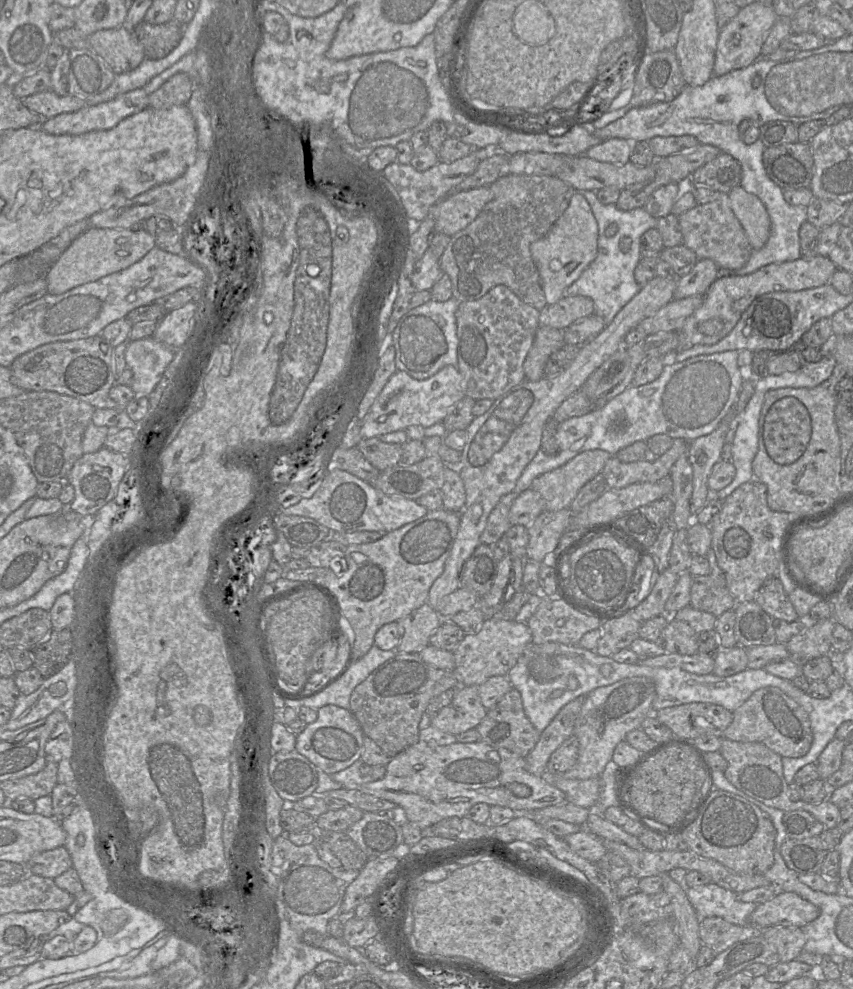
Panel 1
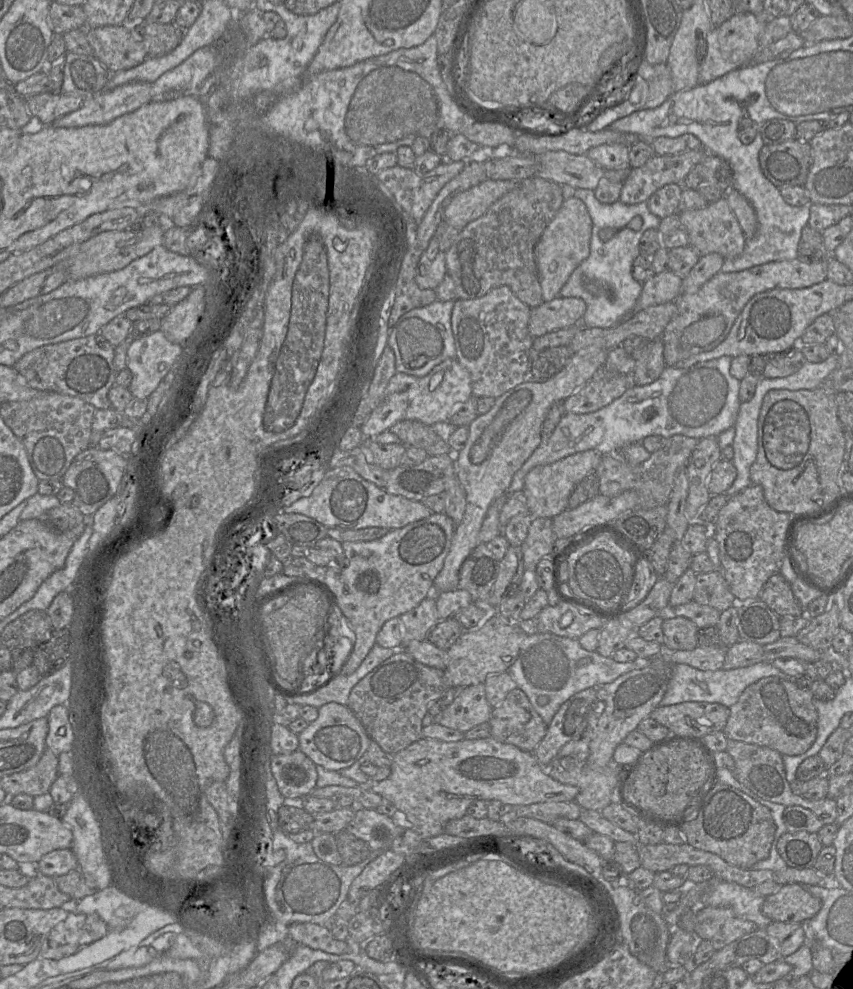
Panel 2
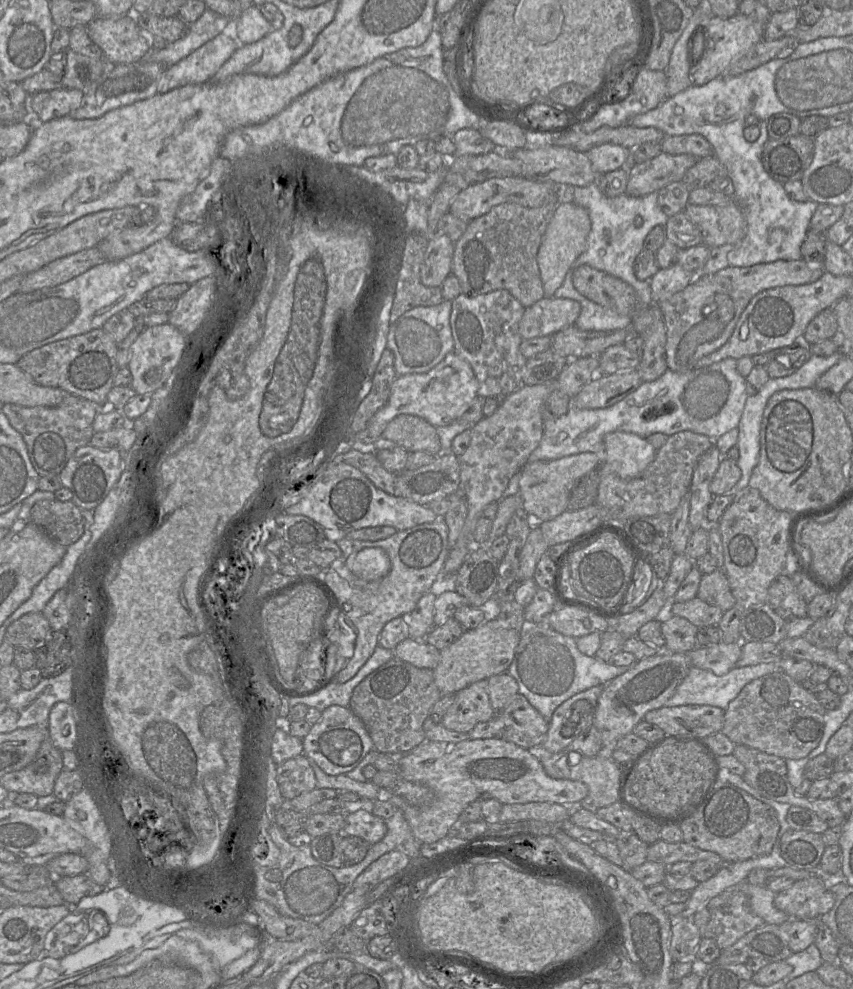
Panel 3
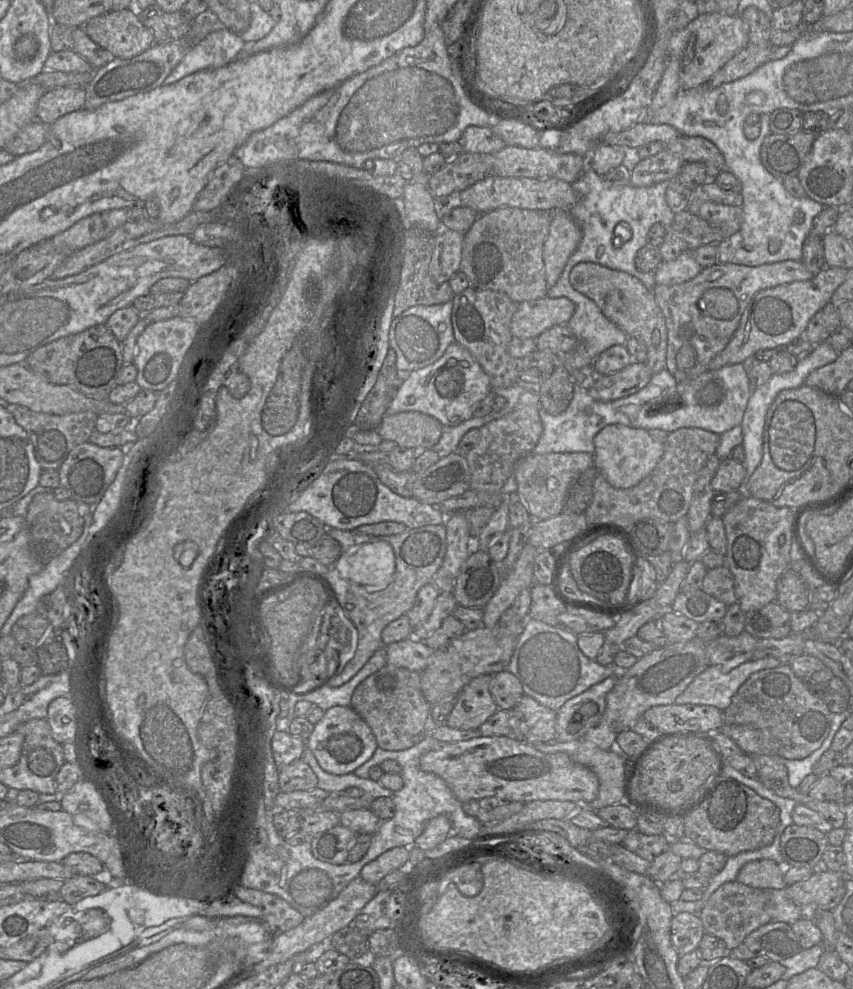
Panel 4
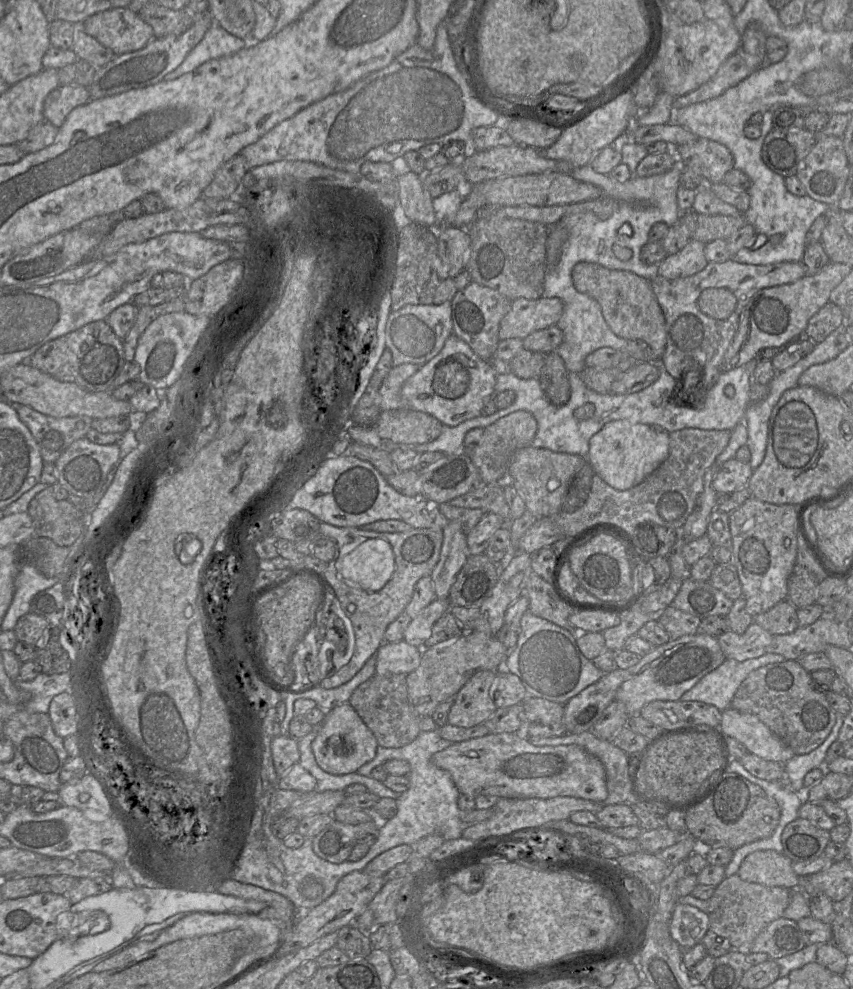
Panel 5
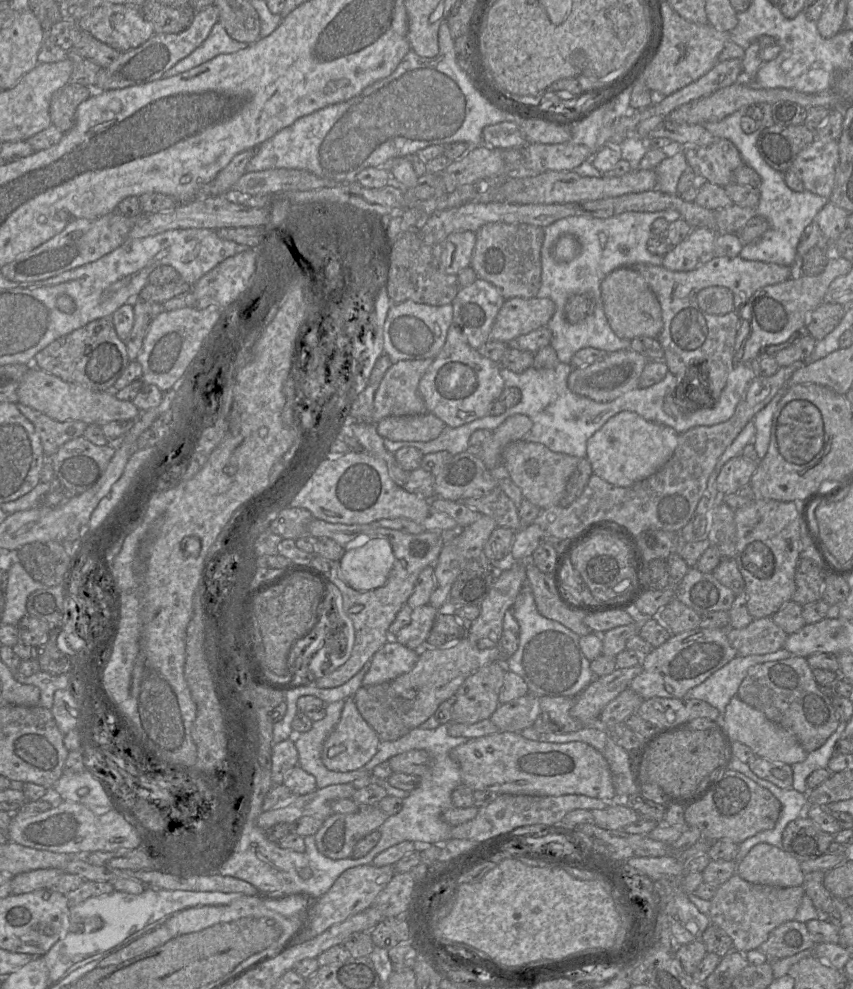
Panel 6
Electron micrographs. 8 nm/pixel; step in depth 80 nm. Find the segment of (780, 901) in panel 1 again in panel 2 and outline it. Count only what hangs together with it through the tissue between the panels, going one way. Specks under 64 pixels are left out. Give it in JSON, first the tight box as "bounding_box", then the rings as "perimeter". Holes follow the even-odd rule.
{"bounding_box":[762,884,822,923],"perimeter":[[[785,884],[779,892],[765,898],[762,911],[773,922],[804,923],[813,919],[821,910],[822,901],[802,884]]]}

